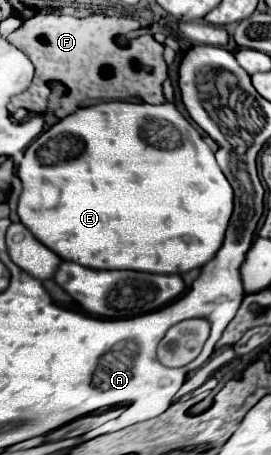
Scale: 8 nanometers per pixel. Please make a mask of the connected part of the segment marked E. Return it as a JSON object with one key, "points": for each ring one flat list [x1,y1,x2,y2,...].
{"points":[[106,101,92,107,82,107,76,113,60,119,48,131,38,135,24,153,22,163,18,165,18,177,22,181,22,195,18,199,18,219,24,223,38,241,48,249,60,255,64,261,74,261,88,265,90,269,132,270,146,273,186,273,206,265,224,243,224,233,232,215,232,187,220,171,212,149,202,141,200,133,182,117,182,113,172,103,164,105,144,105,144,103,126,103,126,101]]}

